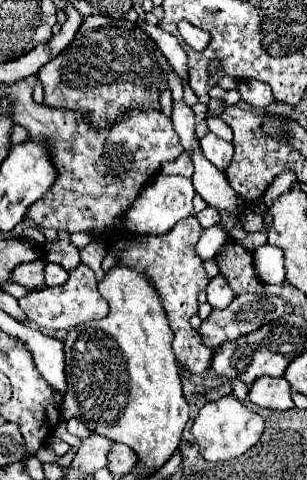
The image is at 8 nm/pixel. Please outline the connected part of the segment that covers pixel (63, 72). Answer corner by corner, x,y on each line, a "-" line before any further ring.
106,16
84,18
74,42
48,62
36,78
44,86
44,104
50,108
70,108
90,112
88,122
106,128
122,114
138,106
156,104
164,88
168,88
166,74
172,66
136,22
124,18
114,20

